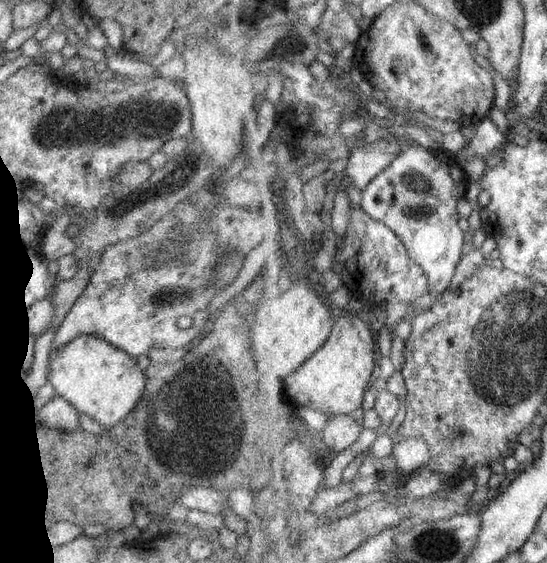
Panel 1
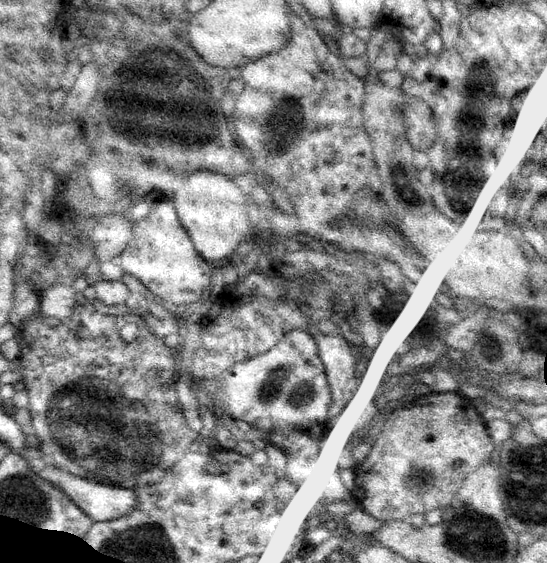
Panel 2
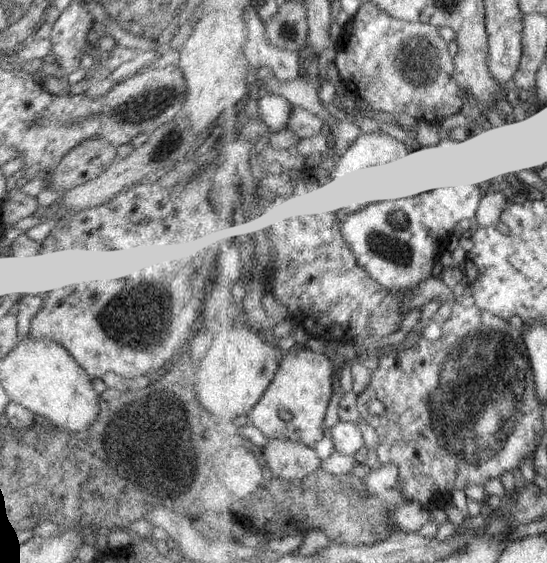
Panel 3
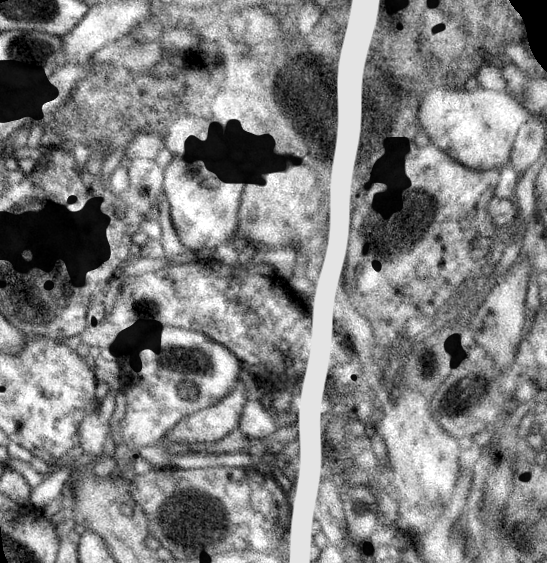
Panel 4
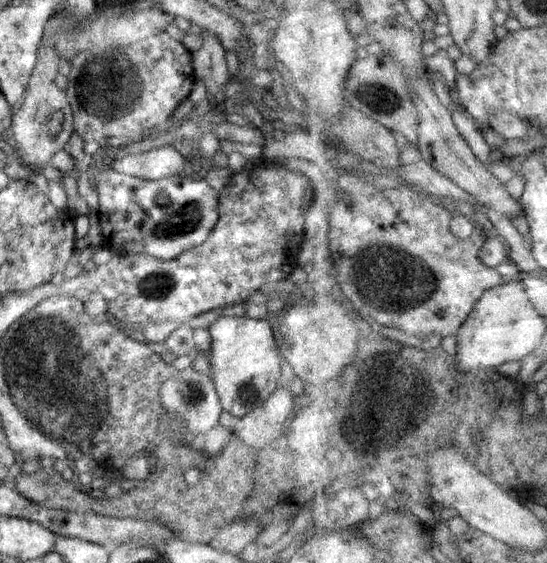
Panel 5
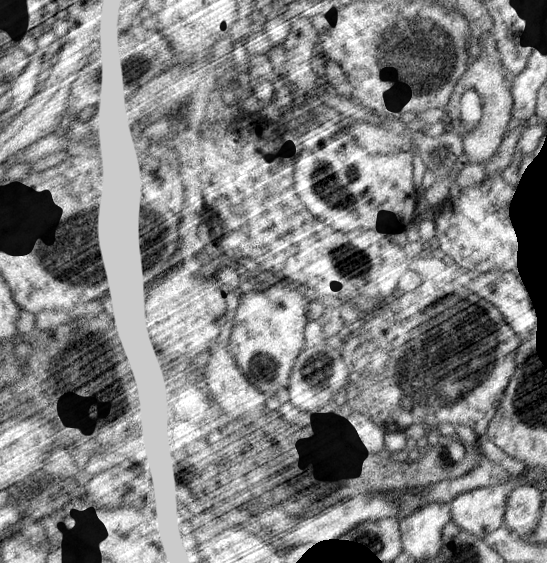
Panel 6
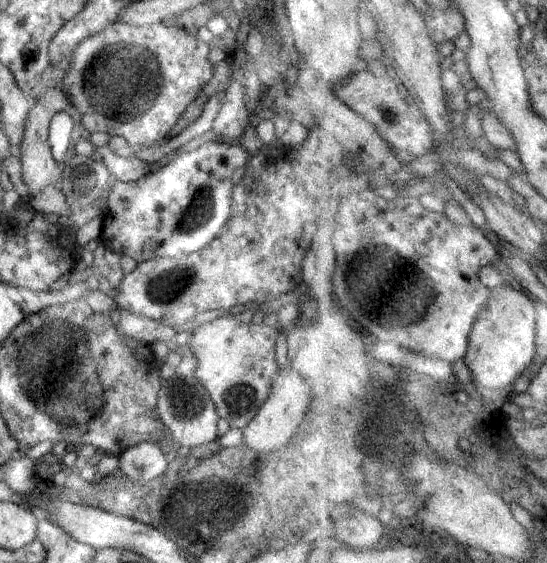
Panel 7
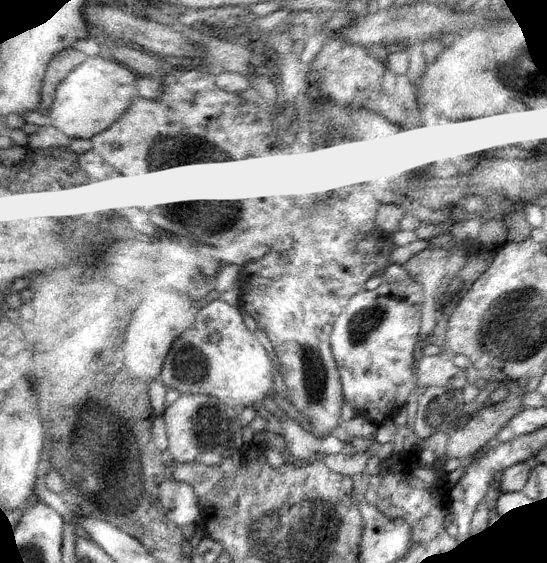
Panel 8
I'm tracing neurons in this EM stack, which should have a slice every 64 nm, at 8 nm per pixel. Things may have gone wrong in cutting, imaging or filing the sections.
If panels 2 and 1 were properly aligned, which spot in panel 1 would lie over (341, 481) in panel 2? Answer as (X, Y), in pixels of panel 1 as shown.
(475, 133)

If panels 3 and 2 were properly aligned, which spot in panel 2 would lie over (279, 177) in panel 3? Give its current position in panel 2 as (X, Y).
(343, 287)

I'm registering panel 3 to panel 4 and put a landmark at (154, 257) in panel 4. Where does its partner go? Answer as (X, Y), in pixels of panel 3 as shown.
(361, 354)

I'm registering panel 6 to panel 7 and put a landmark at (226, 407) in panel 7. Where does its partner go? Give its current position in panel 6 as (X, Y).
(280, 373)

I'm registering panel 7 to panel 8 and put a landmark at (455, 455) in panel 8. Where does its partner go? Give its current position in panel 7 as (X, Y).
(28, 195)

